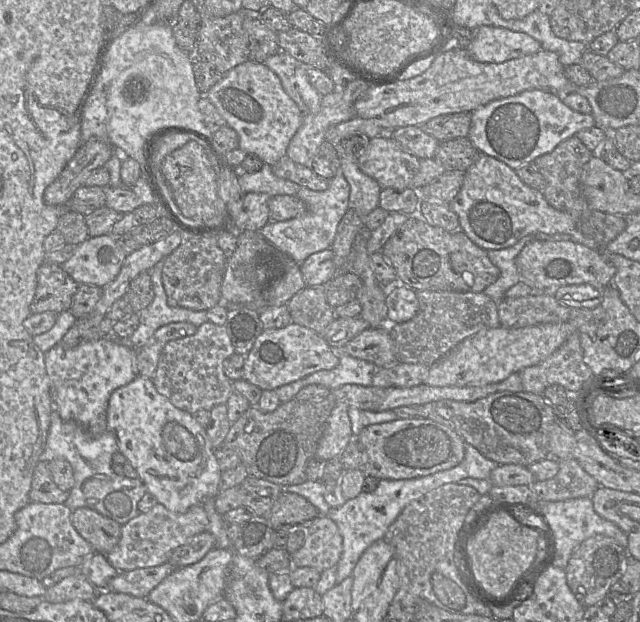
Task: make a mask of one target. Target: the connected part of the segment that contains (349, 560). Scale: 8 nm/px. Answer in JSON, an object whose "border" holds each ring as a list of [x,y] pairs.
{"border":[[[465,443],[465,456],[455,467],[434,474],[411,479],[381,479],[373,492],[362,491],[357,497],[346,500],[339,508],[330,508],[328,517],[337,525],[343,541],[343,551],[337,564],[336,584],[352,575],[353,569],[364,551],[375,541],[383,539],[389,526],[401,511],[413,500],[447,483],[457,483],[470,477],[488,479],[490,473],[499,465],[484,457],[475,447]]]}

